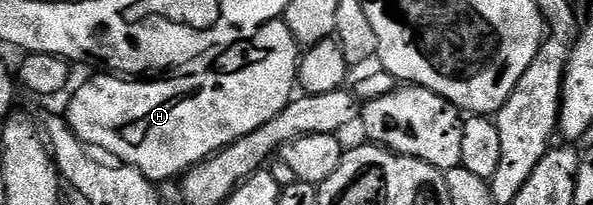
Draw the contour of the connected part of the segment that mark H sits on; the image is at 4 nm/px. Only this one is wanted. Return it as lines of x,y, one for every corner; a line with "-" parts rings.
285,20
270,21
260,27
249,43
254,46
254,65
242,69
242,73
226,73
226,77
194,77
189,81
147,86
118,84
98,75
75,91
64,116
85,145
111,153
115,162
138,169
150,181
163,183
169,177
181,178
186,170
244,139
244,135
256,131
268,119
276,119
295,96
300,46

